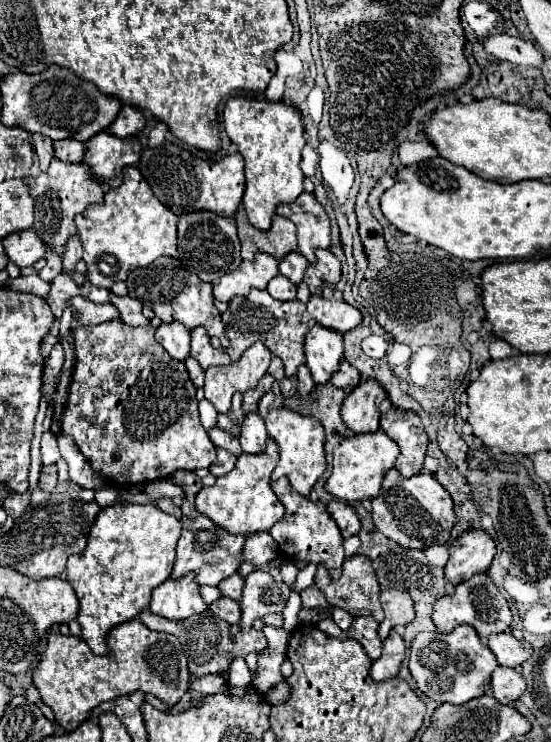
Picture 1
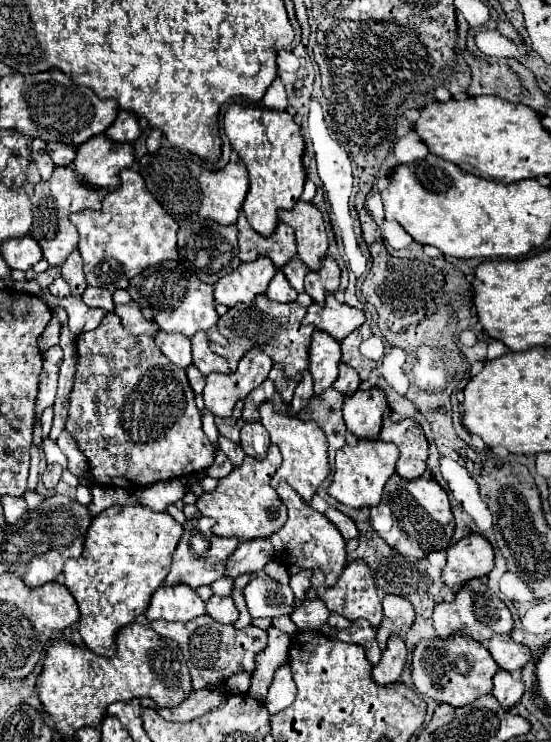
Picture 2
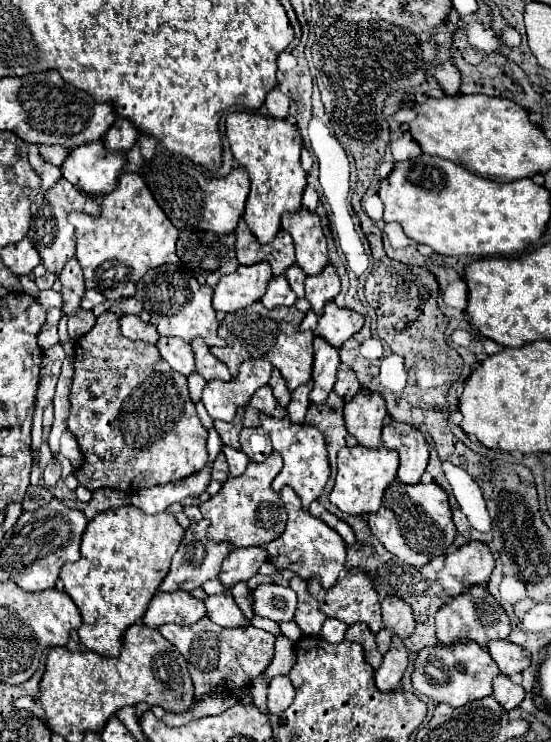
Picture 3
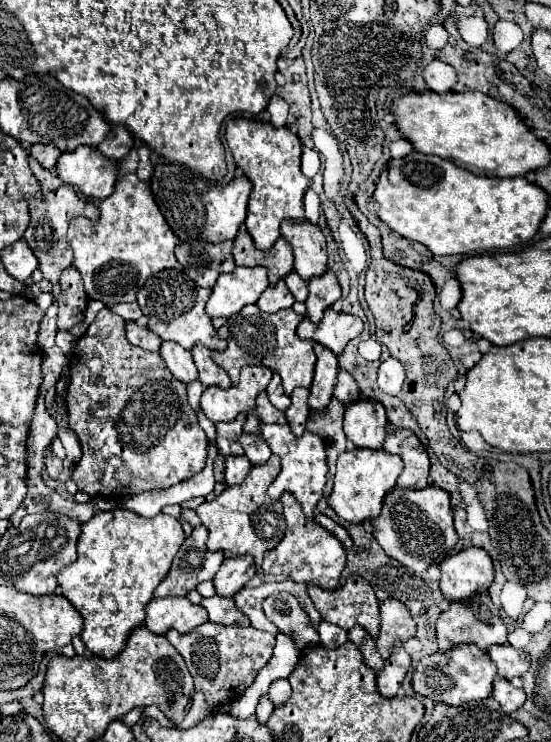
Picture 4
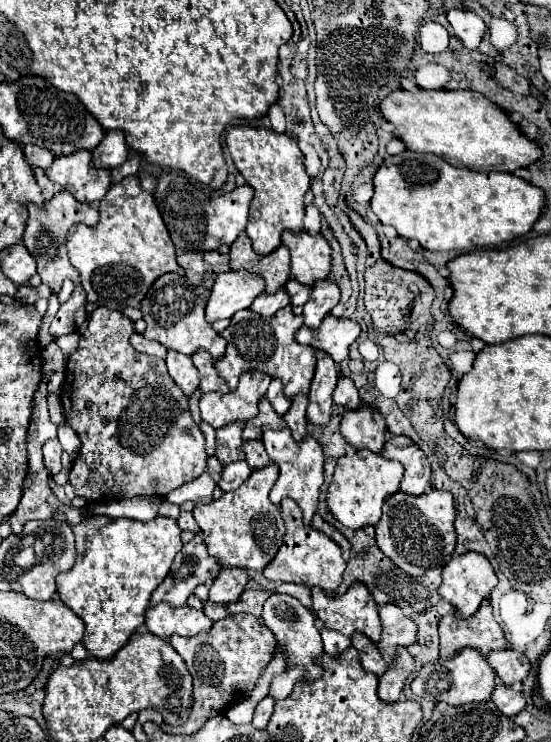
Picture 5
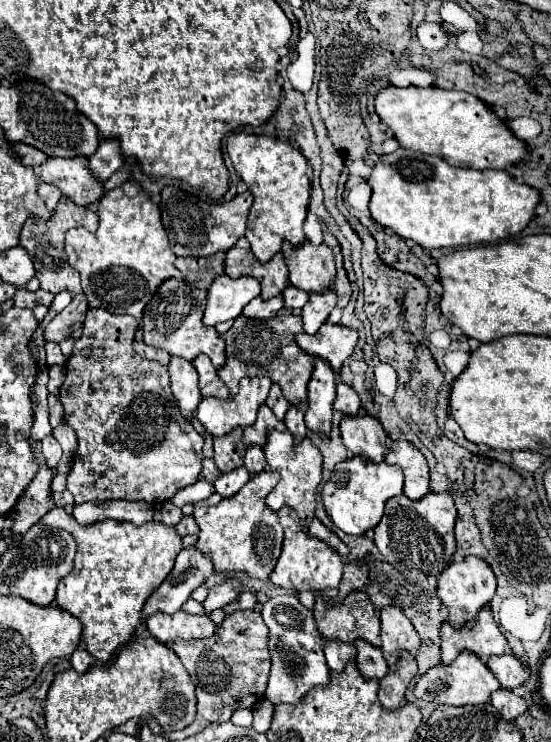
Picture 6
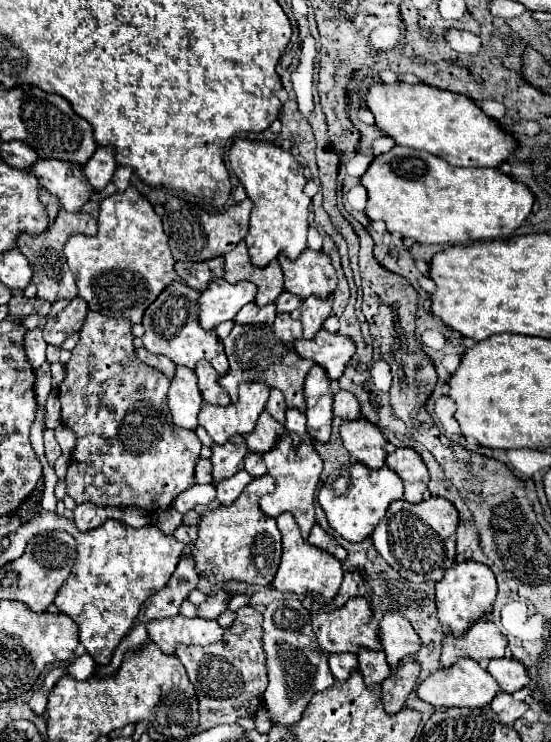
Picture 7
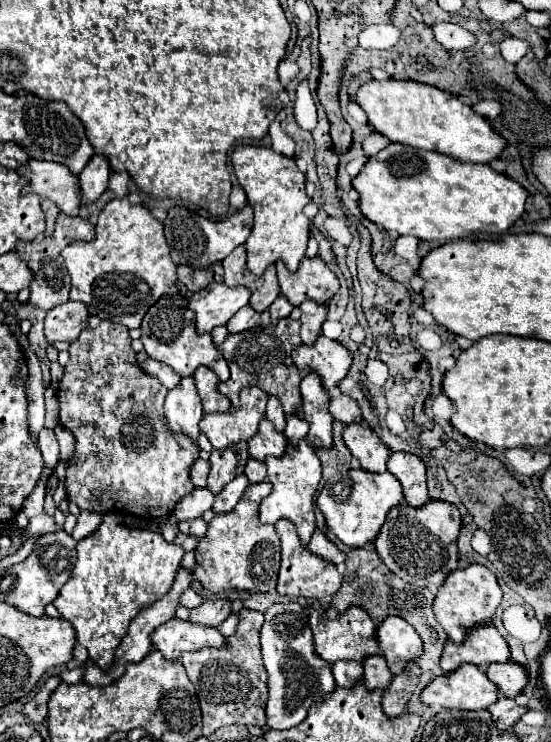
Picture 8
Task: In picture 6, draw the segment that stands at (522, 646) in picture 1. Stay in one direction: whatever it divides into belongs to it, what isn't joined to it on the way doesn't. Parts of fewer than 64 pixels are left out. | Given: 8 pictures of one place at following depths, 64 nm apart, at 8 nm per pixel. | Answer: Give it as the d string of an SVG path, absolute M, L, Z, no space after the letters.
M504 654L504 656L490 656L488 668L498 678L502 688L512 690L514 686L520 686L528 680L530 668L524 664L516 654Z

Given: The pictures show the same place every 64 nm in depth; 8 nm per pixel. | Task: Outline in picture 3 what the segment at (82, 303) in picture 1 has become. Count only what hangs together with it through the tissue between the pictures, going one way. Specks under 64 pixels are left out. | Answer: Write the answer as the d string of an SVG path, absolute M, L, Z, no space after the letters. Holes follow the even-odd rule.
M52 289L39 291L36 299L48 310L51 308L62 308L63 300L61 294ZM80 308L80 312L76 312L76 316L72 316L68 320L68 334L70 334L72 340L78 340L88 330L92 330L94 324L96 324L96 314L92 310Z

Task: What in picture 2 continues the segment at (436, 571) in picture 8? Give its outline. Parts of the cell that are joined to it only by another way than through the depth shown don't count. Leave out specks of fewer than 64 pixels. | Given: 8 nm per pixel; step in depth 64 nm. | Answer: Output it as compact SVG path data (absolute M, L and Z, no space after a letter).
M394 474L384 486L380 504L370 508L370 522L378 536L406 558L424 558L432 550L448 548L454 532L448 492L434 478L416 478L406 482Z

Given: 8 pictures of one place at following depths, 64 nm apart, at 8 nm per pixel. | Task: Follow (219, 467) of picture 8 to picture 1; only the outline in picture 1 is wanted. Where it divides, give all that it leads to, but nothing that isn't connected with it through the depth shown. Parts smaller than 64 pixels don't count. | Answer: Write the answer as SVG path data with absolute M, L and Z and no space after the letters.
M236 392L232 398L232 408L226 414L218 414L218 426L224 428L226 432L232 432L234 436L240 436L240 426L244 420L244 410L242 410L242 394Z

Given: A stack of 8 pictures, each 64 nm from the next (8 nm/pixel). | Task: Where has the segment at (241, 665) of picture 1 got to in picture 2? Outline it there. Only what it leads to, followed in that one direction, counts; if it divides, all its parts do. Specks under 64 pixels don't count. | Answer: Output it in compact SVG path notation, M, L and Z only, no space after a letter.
M236 672L235 675L229 677L226 681L226 686L230 688L232 694L247 694L251 683L251 675L247 672Z

